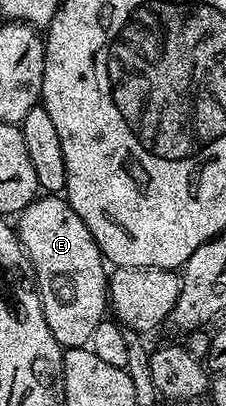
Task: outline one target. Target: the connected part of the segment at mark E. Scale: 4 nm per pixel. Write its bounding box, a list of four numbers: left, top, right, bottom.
[18,195,109,349]

